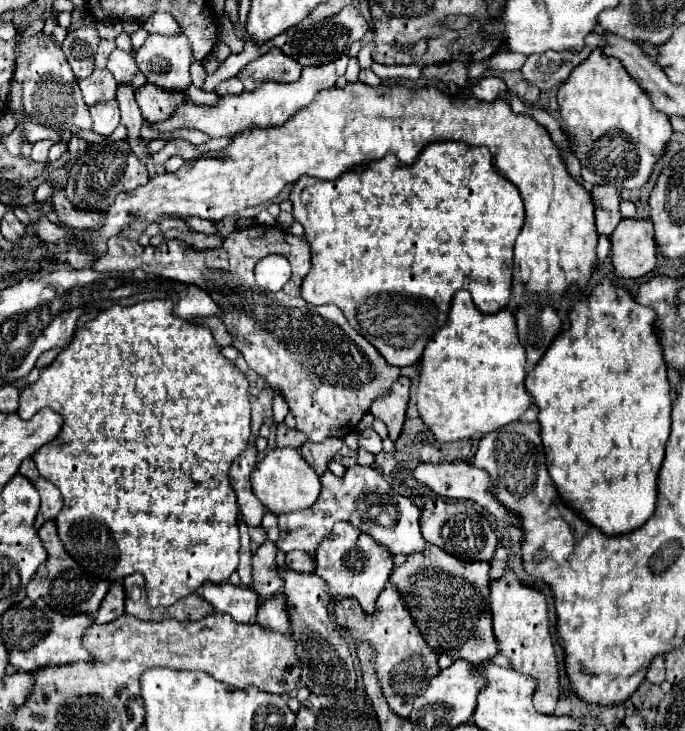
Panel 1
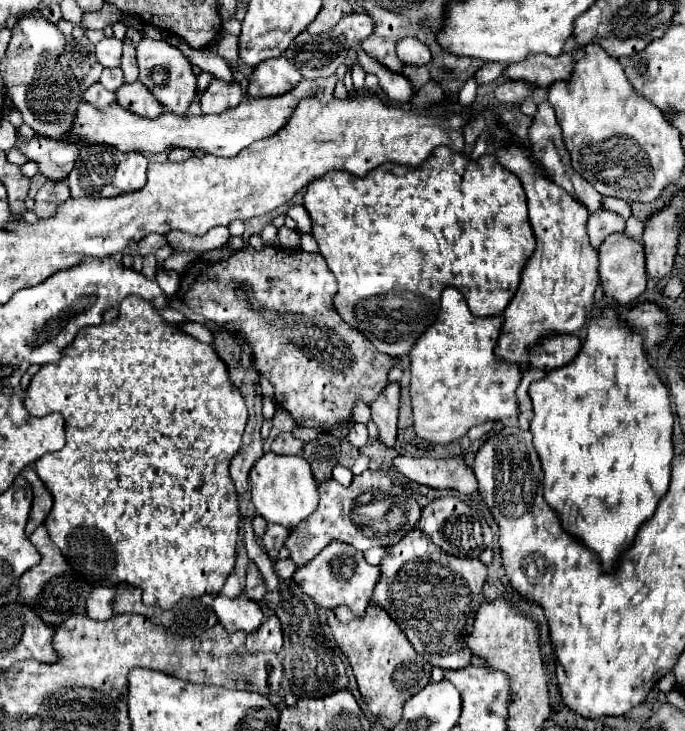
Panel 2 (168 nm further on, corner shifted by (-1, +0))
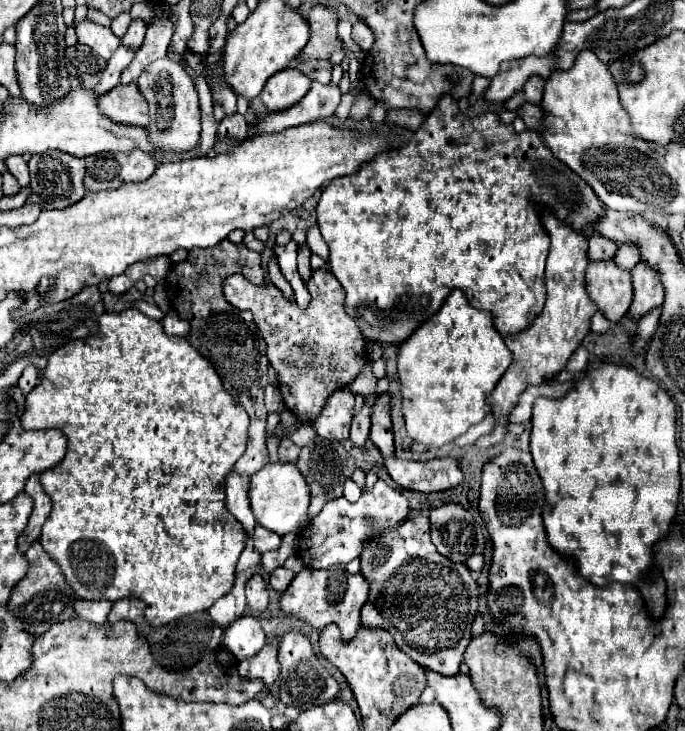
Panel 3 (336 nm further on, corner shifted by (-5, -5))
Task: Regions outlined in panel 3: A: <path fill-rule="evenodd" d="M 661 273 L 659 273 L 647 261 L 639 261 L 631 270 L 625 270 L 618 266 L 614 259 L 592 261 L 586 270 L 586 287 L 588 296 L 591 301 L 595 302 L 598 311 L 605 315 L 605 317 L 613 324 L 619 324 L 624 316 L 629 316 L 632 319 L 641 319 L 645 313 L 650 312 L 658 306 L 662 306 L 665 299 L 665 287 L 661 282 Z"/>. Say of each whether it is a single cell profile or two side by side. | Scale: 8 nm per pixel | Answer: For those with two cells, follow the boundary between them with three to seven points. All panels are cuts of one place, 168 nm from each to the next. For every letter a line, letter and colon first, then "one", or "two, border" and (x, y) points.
A: two, border (631, 270), (633, 294), (632, 301), (627, 310), (628, 315)

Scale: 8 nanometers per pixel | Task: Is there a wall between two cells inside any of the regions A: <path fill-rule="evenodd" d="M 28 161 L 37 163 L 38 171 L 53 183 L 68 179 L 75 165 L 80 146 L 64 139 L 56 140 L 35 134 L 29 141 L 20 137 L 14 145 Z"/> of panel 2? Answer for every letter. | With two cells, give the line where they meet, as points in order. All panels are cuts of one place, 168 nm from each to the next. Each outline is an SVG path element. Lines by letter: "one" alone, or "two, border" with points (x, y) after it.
A: one

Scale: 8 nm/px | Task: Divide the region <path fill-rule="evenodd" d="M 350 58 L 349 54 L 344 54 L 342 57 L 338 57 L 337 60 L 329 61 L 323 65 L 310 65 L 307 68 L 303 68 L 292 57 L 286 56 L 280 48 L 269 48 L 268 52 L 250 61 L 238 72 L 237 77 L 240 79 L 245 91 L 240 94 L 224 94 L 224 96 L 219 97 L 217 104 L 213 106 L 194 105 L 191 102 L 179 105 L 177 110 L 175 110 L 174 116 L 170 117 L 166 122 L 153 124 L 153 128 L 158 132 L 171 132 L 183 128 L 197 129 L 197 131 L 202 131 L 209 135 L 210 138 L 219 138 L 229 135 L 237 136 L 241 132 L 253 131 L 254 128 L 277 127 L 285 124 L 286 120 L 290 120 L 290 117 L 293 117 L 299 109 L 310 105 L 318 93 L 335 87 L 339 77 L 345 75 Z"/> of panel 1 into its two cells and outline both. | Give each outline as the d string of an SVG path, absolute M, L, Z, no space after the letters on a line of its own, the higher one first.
M269 48L257 59L250 61L238 72L238 79L245 91L254 91L267 81L290 84L301 77L303 66L292 57L286 56L280 48Z
M349 54L338 57L337 60L329 61L323 65L310 65L302 68L301 77L298 81L290 84L278 84L275 81L267 81L254 91L242 91L240 94L224 94L220 96L217 104L213 106L194 105L187 102L179 105L174 116L168 121L153 124L158 132L171 132L177 129L191 129L202 131L210 138L225 136L237 136L241 132L253 131L254 128L271 128L285 124L299 109L310 105L318 93L335 87L339 77L344 76L348 66Z

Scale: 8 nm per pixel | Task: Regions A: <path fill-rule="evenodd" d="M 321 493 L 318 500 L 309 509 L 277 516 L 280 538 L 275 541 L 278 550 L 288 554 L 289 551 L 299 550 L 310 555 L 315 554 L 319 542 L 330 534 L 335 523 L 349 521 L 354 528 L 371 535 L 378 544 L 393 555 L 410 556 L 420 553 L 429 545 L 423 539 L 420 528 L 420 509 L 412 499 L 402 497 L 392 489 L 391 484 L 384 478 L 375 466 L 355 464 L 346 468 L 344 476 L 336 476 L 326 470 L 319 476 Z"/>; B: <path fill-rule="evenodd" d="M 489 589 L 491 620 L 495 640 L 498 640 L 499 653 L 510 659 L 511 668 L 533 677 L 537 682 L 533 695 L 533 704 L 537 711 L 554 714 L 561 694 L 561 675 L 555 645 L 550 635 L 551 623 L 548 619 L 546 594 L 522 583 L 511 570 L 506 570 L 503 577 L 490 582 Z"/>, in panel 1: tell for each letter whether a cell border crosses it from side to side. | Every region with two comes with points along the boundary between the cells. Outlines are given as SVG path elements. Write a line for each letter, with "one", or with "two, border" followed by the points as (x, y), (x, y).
A: one
B: one

